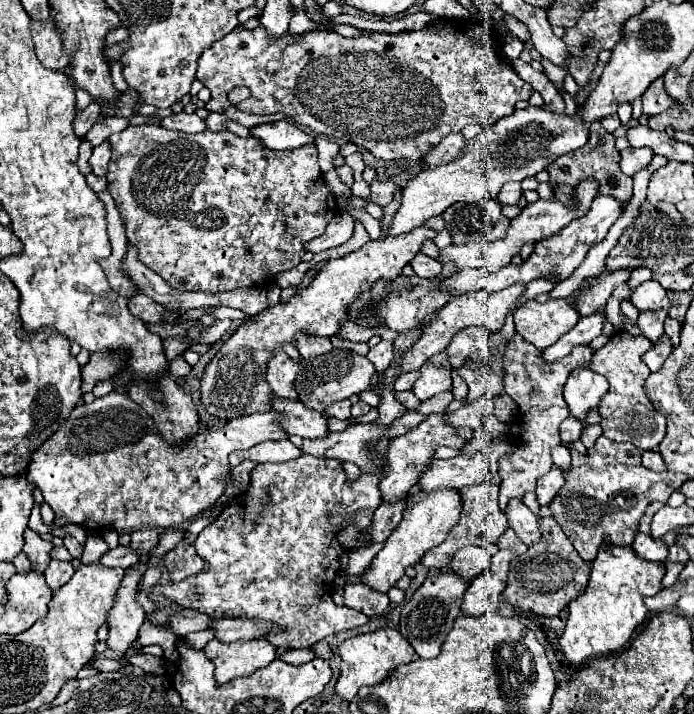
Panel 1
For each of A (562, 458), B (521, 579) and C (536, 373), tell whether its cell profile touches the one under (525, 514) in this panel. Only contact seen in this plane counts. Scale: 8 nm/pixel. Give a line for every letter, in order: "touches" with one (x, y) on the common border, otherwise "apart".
A: apart
B: touches (540, 533)
C: touches (511, 500)

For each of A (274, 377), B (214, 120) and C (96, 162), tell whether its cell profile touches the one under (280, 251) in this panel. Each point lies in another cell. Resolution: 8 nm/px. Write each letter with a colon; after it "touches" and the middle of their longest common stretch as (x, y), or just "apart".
A: apart
B: touches (218, 130)
C: touches (110, 157)

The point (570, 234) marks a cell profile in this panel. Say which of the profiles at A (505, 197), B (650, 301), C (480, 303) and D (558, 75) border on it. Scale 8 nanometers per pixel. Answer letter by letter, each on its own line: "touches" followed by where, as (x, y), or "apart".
A: apart
B: apart
C: touches (487, 290)
D: apart

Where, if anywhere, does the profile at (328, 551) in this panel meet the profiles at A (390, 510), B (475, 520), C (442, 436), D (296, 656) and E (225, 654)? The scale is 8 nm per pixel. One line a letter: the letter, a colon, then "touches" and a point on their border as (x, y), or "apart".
A: touches (371, 524)
B: apart
C: touches (384, 471)
D: touches (298, 648)
E: touches (270, 643)

